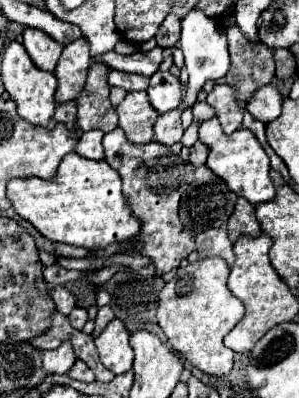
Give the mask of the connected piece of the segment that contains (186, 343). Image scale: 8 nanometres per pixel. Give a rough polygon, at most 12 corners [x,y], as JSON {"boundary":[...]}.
{"boundary":[[229,266],[177,268],[159,294],[169,346],[209,376],[227,376],[223,338],[245,306]]}

